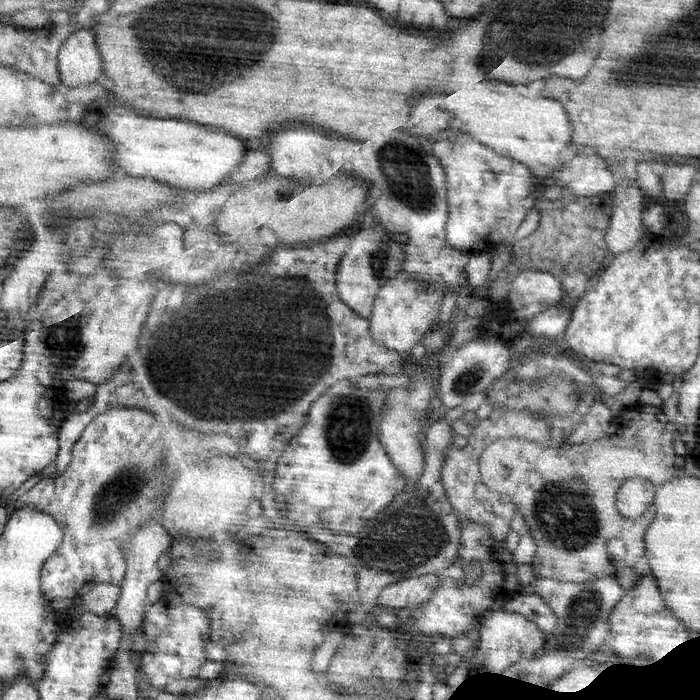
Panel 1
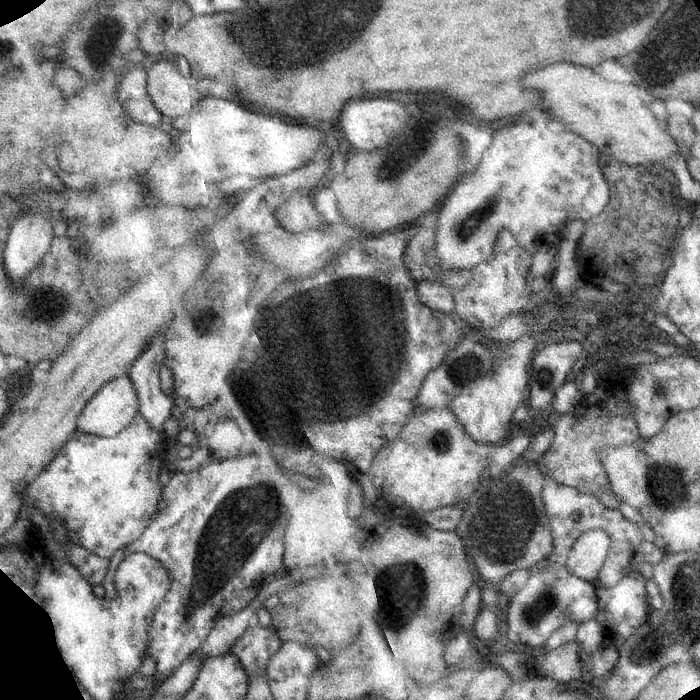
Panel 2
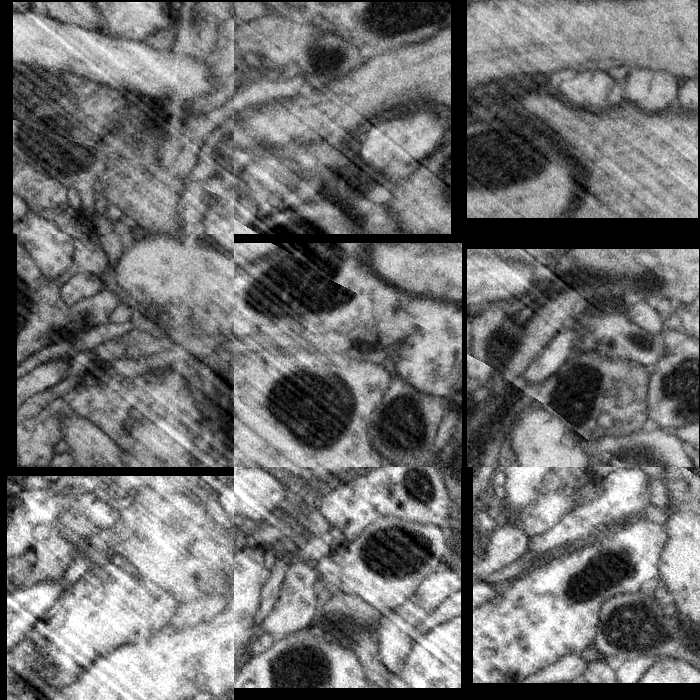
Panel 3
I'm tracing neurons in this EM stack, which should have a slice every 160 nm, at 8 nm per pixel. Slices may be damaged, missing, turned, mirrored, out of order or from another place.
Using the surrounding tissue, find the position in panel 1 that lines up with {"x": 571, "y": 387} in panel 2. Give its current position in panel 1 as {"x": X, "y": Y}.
{"x": 480, "y": 406}

